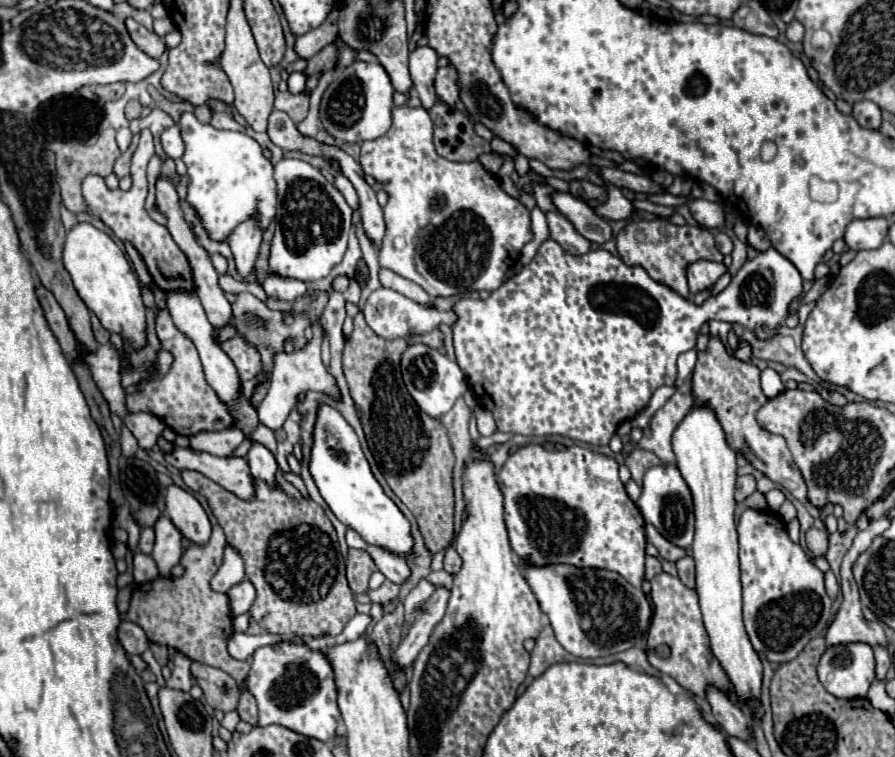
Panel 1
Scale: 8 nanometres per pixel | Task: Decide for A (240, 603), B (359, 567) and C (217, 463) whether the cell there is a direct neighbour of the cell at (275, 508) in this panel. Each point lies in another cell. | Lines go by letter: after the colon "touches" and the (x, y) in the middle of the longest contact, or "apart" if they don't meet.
A: touches (255, 592)
B: touches (346, 578)
C: touches (222, 485)

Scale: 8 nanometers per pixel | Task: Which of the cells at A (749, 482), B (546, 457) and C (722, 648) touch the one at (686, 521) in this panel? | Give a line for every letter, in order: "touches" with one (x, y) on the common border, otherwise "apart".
A: apart
B: touches (640, 511)
C: touches (692, 501)

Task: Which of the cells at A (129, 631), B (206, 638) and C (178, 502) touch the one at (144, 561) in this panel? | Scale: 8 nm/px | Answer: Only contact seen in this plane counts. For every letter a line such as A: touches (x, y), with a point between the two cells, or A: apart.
A: apart
B: touches (146, 581)
C: apart

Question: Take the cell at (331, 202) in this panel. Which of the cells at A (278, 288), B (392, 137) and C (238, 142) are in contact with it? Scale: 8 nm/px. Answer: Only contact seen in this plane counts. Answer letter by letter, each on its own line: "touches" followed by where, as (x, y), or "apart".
A: touches (289, 278)
B: apart
C: touches (276, 194)

